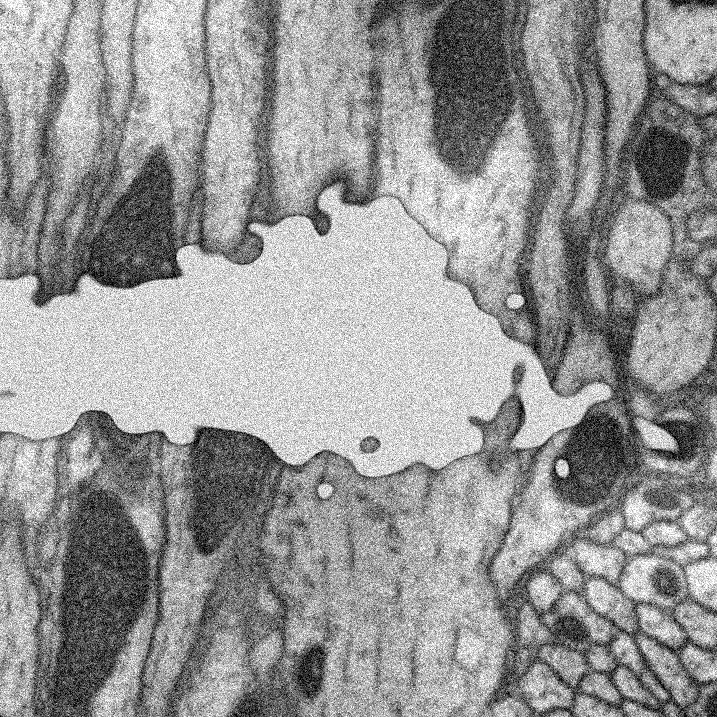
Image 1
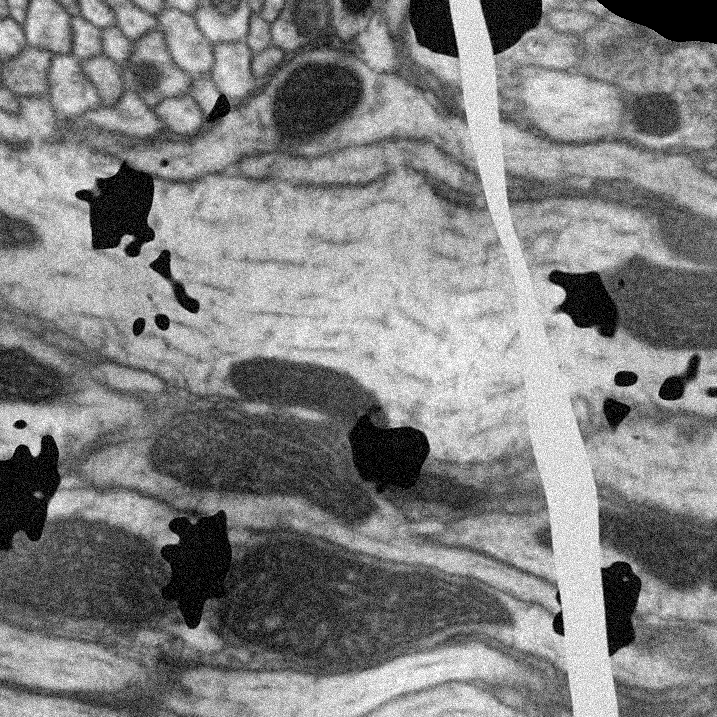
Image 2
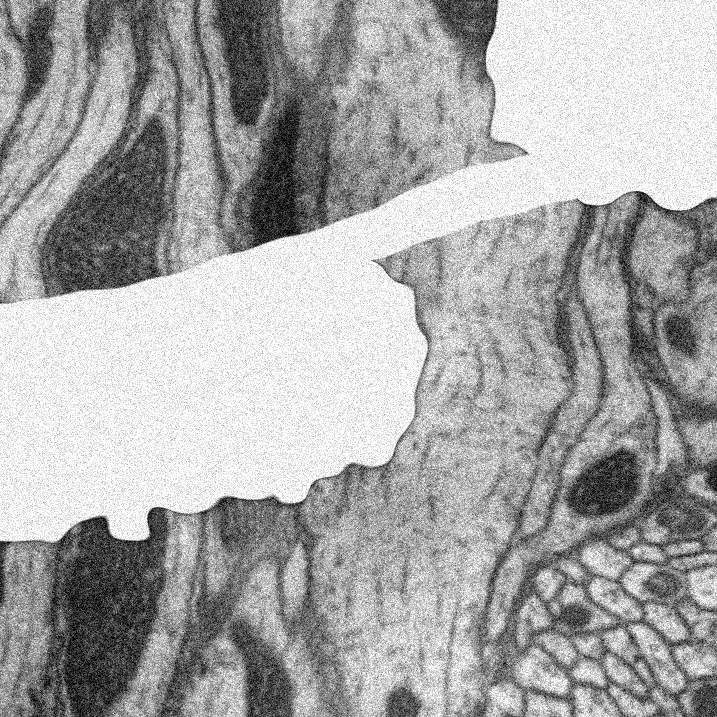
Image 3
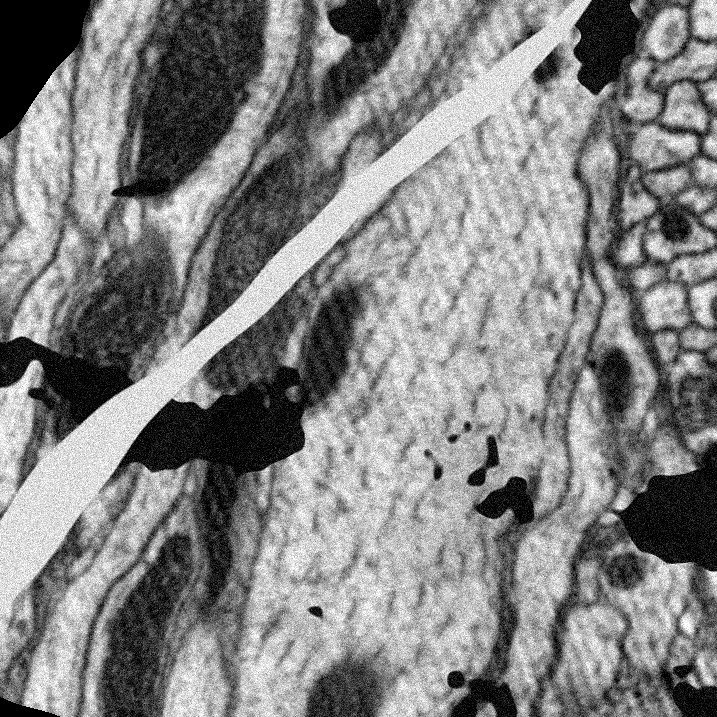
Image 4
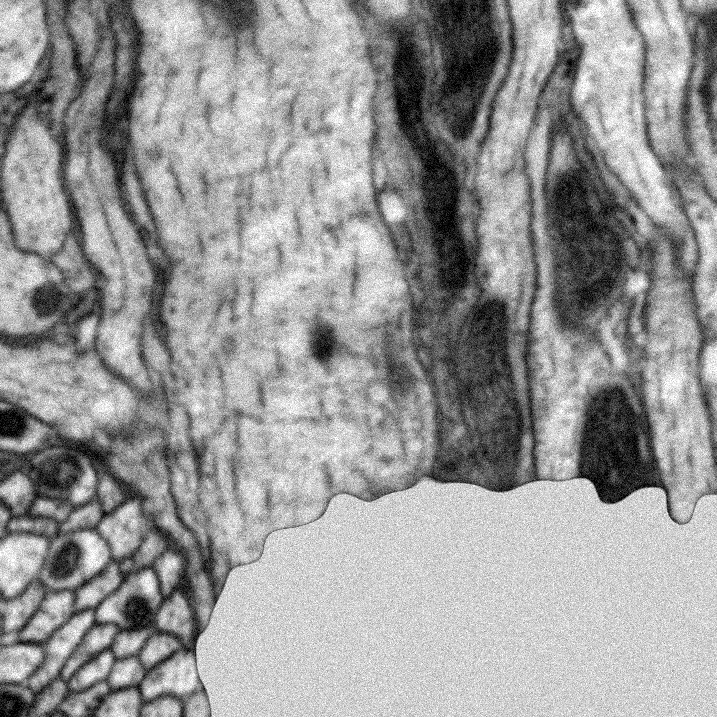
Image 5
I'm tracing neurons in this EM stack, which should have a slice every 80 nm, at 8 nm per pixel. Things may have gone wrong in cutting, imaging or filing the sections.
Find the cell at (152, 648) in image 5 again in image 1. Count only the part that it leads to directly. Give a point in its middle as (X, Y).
(569, 666)

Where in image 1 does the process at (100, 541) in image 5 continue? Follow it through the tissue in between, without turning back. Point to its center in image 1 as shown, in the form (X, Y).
(648, 580)

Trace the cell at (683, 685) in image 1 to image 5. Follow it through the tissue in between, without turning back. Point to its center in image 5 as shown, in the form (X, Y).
(57, 651)

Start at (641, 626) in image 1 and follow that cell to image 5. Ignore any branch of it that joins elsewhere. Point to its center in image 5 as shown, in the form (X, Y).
(55, 609)

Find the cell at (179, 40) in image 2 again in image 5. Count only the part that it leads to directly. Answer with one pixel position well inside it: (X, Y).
(112, 576)

